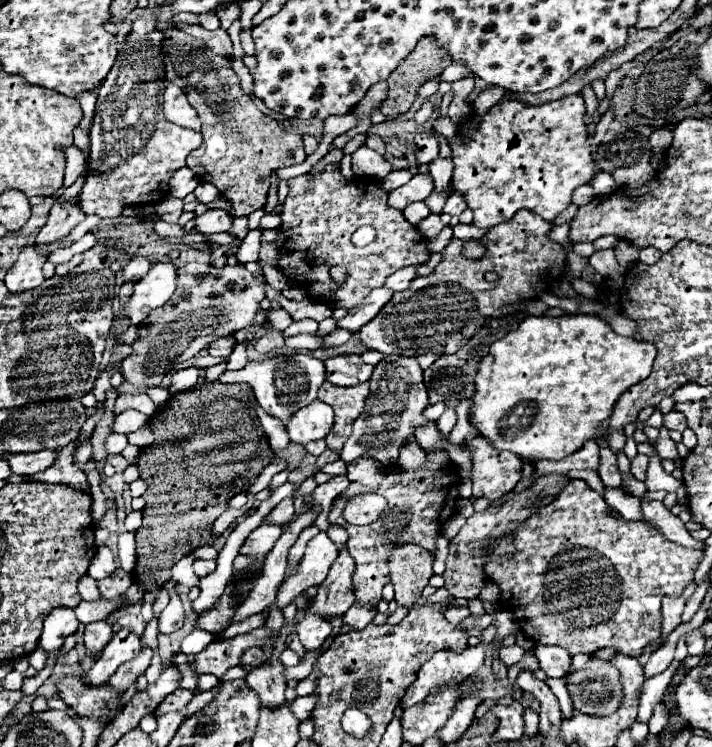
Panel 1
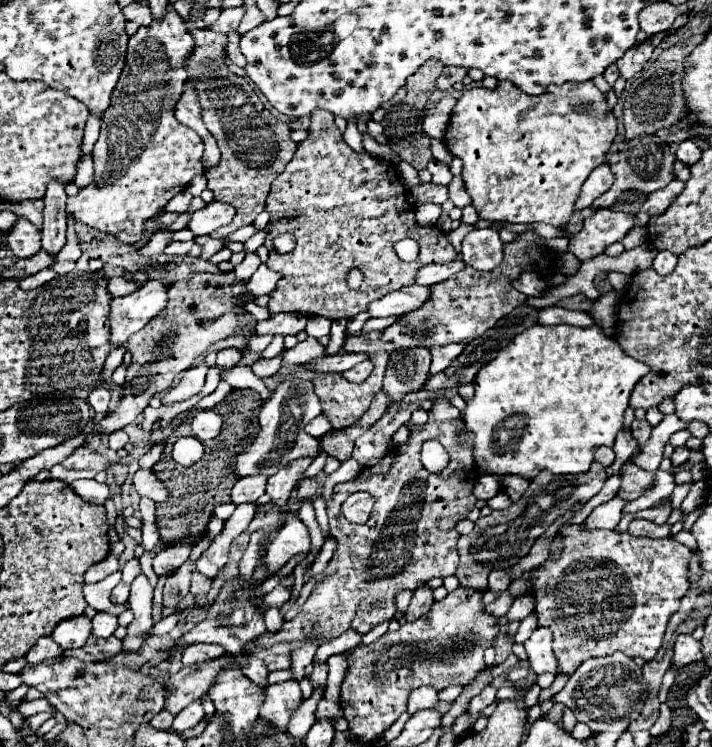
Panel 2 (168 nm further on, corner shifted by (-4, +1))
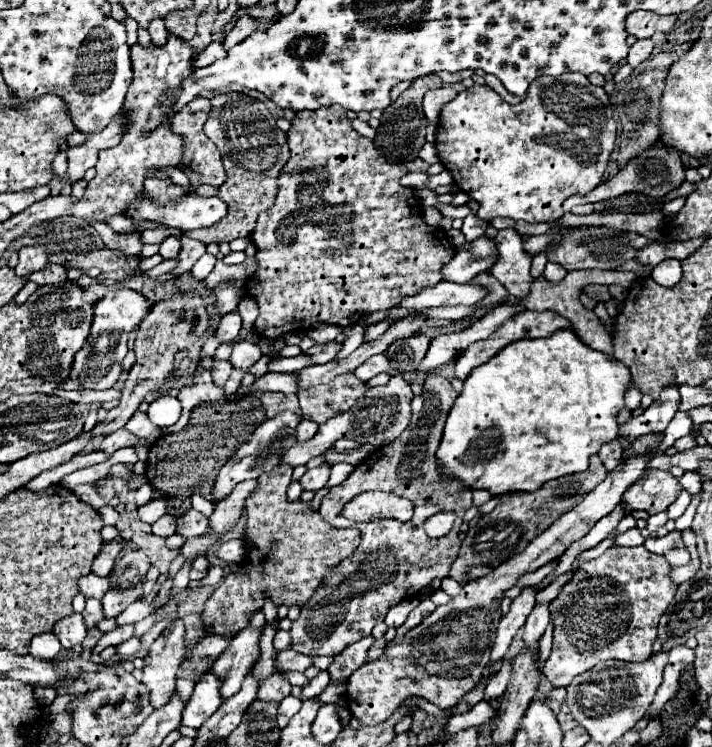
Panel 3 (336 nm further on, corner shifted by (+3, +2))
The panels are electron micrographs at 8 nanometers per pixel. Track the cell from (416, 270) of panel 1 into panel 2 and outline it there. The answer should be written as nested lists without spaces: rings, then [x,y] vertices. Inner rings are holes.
[[[454,260],[454,262],[448,262],[448,264],[432,264],[432,266],[424,266],[418,270],[418,276],[416,276],[416,284],[420,286],[430,286],[430,284],[436,284],[436,282],[442,282],[450,276],[454,276],[456,272],[460,272],[464,268],[464,262],[462,260]]]

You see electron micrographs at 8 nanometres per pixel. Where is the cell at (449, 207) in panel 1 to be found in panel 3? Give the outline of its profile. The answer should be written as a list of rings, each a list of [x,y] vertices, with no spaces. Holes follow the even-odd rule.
[[[469,215],[469,217],[463,219],[463,229],[461,229],[461,231],[463,231],[463,235],[467,237],[467,241],[475,241],[475,239],[479,239],[479,237],[485,235],[487,225],[489,225],[489,223],[481,221],[477,215]]]

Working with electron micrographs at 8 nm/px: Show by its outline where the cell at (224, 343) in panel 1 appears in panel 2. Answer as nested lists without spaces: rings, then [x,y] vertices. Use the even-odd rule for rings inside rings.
[[[226,348],[226,350],[220,350],[218,356],[216,356],[216,366],[228,370],[228,368],[232,368],[232,366],[238,364],[240,356],[242,356],[242,352],[240,352],[238,348]]]

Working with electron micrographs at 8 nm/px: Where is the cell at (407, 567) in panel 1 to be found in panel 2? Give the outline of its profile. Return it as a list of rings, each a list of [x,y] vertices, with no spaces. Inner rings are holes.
[[[426,582],[420,584],[420,586],[414,590],[414,596],[412,596],[412,600],[410,600],[410,606],[408,606],[404,618],[406,618],[408,622],[418,620],[422,614],[426,614],[426,612],[430,610],[432,602],[434,602],[434,598],[432,598],[432,588],[426,586]]]

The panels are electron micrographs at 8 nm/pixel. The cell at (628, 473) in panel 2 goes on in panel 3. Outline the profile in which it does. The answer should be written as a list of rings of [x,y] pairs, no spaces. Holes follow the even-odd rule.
[[[647,471],[623,495],[623,501],[633,509],[647,511],[649,515],[665,511],[681,493],[679,481],[669,471]]]

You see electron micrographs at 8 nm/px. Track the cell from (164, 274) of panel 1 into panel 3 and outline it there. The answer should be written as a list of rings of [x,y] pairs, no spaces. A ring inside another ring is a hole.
[[[111,289],[103,299],[97,301],[95,305],[95,315],[93,315],[93,325],[87,337],[87,343],[83,349],[77,351],[71,367],[71,379],[81,381],[83,385],[87,383],[87,389],[101,391],[113,387],[121,373],[123,373],[123,359],[127,355],[127,335],[133,331],[135,325],[139,325],[149,311],[147,299],[131,289]]]

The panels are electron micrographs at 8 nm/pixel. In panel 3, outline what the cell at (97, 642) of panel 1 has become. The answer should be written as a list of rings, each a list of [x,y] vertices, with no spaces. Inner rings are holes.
[[[87,599],[85,611],[83,611],[83,619],[87,627],[95,627],[101,619],[103,619],[103,611],[101,611],[101,601],[97,599]]]

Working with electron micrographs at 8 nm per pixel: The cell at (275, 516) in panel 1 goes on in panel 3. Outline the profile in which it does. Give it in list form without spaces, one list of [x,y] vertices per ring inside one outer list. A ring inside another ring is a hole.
[[[323,463],[315,469],[307,469],[307,473],[301,477],[301,485],[303,489],[309,489],[309,491],[319,491],[327,485],[329,481],[329,471],[331,471],[331,465],[329,463]]]

